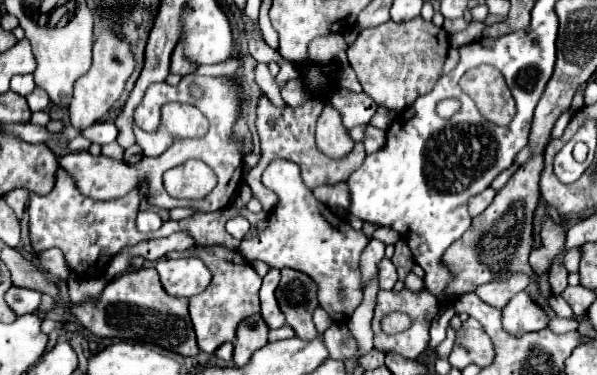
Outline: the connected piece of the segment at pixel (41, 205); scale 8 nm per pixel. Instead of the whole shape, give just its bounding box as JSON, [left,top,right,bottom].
[28,168,152,278]

